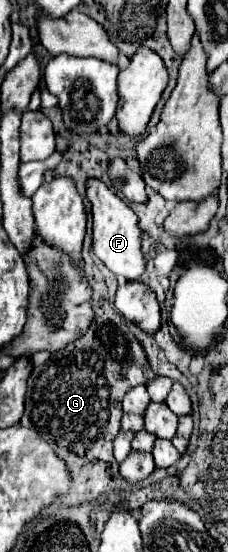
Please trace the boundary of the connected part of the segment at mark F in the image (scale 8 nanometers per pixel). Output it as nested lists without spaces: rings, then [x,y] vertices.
[[[90,178],[86,182],[86,196],[92,204],[94,216],[94,254],[112,270],[116,276],[124,280],[138,280],[146,270],[146,258],[142,254],[142,232],[138,228],[136,214],[126,206],[122,198],[118,198],[104,182]]]

